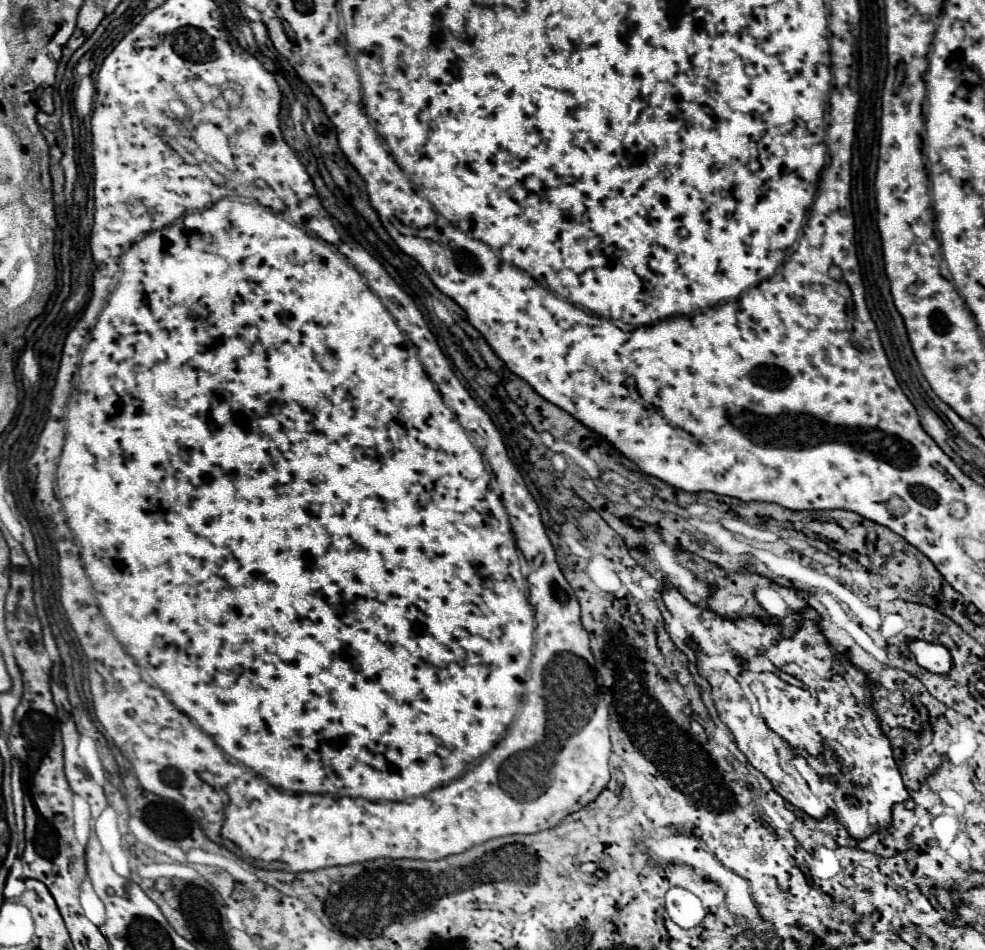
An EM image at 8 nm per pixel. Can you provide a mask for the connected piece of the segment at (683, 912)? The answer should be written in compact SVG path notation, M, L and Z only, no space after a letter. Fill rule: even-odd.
M672 887L666 893L666 911L670 919L682 929L692 929L700 925L706 915L700 899L682 887Z

